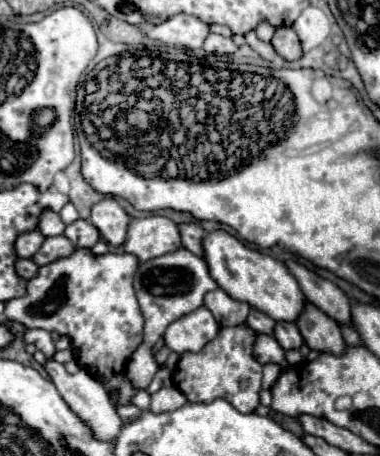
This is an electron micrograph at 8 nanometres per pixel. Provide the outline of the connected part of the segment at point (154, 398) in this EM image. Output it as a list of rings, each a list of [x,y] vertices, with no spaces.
[[[175,386],[161,388],[157,392],[151,394],[151,410],[157,412],[169,412],[169,410],[177,410],[187,402],[187,398],[181,394]]]

